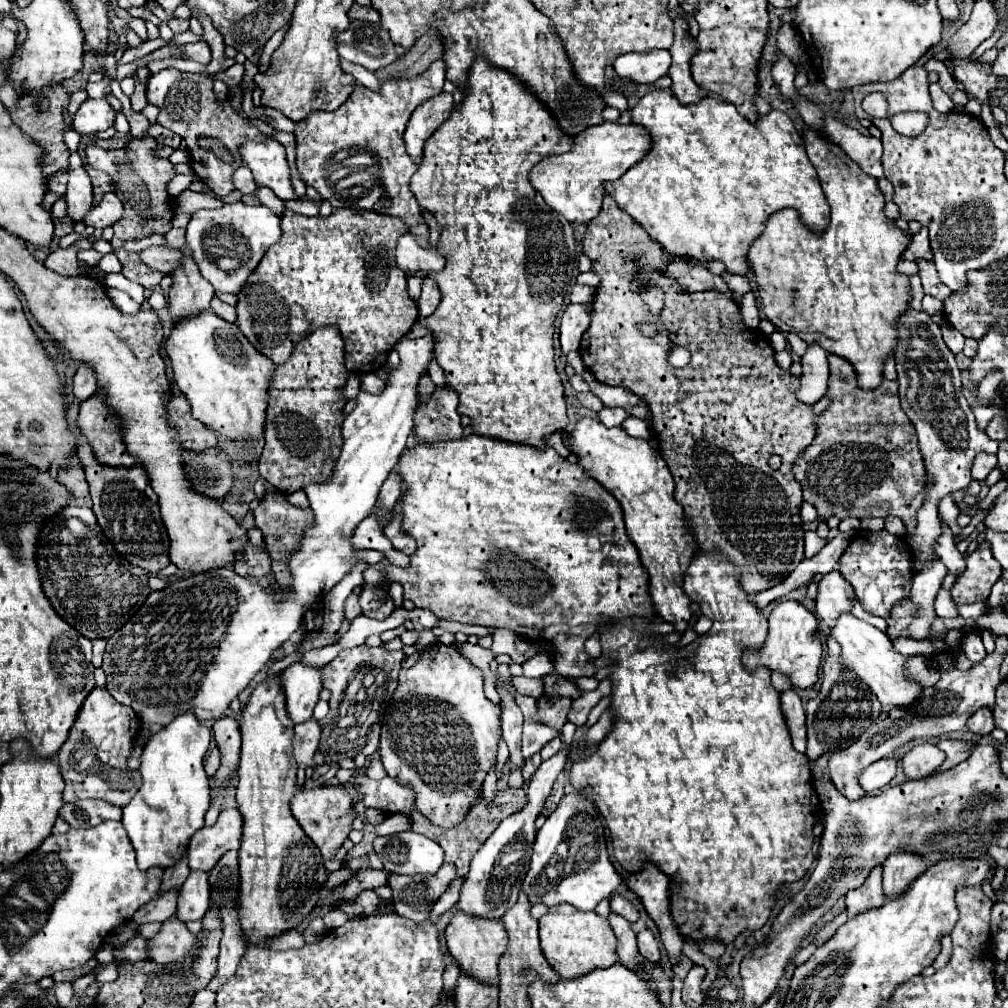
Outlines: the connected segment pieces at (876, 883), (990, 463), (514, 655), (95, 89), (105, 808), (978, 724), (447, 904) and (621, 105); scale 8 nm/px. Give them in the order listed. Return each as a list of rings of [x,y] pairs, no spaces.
[[[875,867],[863,887],[849,891],[845,897],[847,915],[861,915],[861,911],[869,911],[873,907],[881,907],[885,903],[885,895],[881,889],[881,867]]]
[[[979,453],[975,457],[973,469],[971,469],[971,477],[975,481],[985,481],[987,475],[997,467],[997,457],[995,455],[987,455],[987,453]]]
[[[499,628],[492,635],[492,645],[490,647],[494,656],[500,654],[507,654],[511,657],[512,661],[518,664],[524,663],[526,657],[519,653],[515,647],[515,642],[518,636],[505,628]]]
[[[105,77],[105,79],[99,81],[99,83],[89,83],[89,85],[85,87],[85,91],[87,91],[87,95],[89,95],[91,99],[97,99],[97,97],[103,97],[103,95],[105,95],[105,91],[107,91],[109,85],[111,85],[111,79]]]
[[[81,799],[77,803],[65,803],[59,811],[59,817],[63,817],[69,827],[93,827],[99,823],[99,819],[115,819],[121,821],[121,807],[115,807],[101,799]]]
[[[981,707],[981,709],[977,709],[971,717],[969,717],[969,721],[967,721],[967,727],[973,731],[973,733],[977,733],[977,735],[989,735],[991,731],[993,731],[993,713],[991,713],[991,709],[989,707]]]
[[[457,877],[457,879],[449,885],[449,889],[447,889],[439,899],[437,899],[437,903],[433,905],[431,915],[429,915],[429,921],[431,921],[431,923],[437,923],[437,921],[439,921],[439,917],[441,917],[447,909],[451,909],[451,907],[457,903],[457,895],[459,895],[461,883],[463,883],[463,879],[461,879],[461,877]]]
[[[604,88],[602,97],[609,106],[617,108],[620,111],[620,113],[623,113],[628,109],[626,97],[618,92],[605,90]]]

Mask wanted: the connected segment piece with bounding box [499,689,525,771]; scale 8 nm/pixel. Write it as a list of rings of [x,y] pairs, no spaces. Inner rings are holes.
[[[499,689],[501,695],[501,707],[503,707],[503,739],[509,747],[509,769],[521,769],[525,763],[525,757],[521,755],[521,729],[523,729],[523,715],[521,709],[515,705],[509,691]]]

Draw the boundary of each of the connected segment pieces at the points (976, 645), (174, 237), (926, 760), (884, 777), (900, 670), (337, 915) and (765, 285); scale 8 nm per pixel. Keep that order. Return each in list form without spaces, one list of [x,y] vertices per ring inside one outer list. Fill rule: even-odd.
[[[977,631],[975,633],[967,633],[963,637],[961,649],[973,663],[981,661],[985,657],[985,647],[983,647],[983,641],[981,641],[981,633],[977,633]]]
[[[171,229],[167,235],[165,235],[165,239],[167,239],[167,245],[169,247],[179,247],[179,249],[183,249],[185,247],[185,229]]]
[[[933,743],[915,745],[909,753],[903,755],[901,765],[907,779],[925,779],[935,775],[935,769],[945,761],[945,753]]]
[[[895,757],[881,759],[863,771],[863,775],[859,777],[859,783],[861,783],[861,787],[865,787],[867,793],[873,793],[873,791],[889,785],[889,781],[895,777],[895,769],[897,769]]]
[[[847,613],[837,621],[837,627],[831,629],[831,637],[841,643],[843,667],[855,671],[871,687],[881,703],[887,703],[891,707],[911,707],[919,699],[923,687],[917,685],[915,679],[909,679],[909,675],[905,675],[905,657],[895,651],[887,633]]]
[[[335,909],[335,911],[331,911],[331,913],[325,917],[325,925],[327,925],[329,929],[337,929],[337,927],[341,927],[347,919],[349,919],[349,917],[347,917],[341,909]]]
[[[805,127],[805,145],[831,205],[831,223],[817,235],[807,231],[797,211],[777,211],[769,217],[763,235],[749,249],[749,263],[759,283],[763,313],[777,327],[777,331],[797,333],[805,343],[817,343],[827,353],[843,357],[853,365],[857,385],[865,391],[873,391],[883,381],[887,357],[891,357],[895,351],[897,319],[907,311],[913,299],[909,279],[895,271],[903,251],[909,245],[909,237],[895,225],[895,221],[885,217],[885,199],[877,187],[877,179],[863,173],[863,169],[851,161],[841,147],[833,145],[809,127]]]

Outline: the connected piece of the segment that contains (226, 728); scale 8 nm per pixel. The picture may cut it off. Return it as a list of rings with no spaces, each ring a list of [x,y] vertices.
[[[221,717],[213,725],[213,737],[221,749],[221,767],[215,773],[215,779],[221,789],[229,787],[237,767],[239,767],[239,751],[241,751],[241,731],[239,721],[235,717]]]

